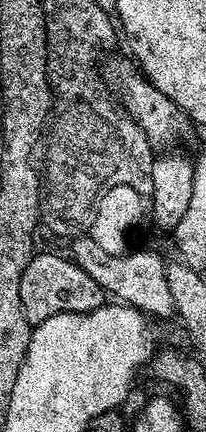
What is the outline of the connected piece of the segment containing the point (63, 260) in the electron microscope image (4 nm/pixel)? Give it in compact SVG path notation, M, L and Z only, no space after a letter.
M32 254L21 273L21 309L32 325L63 313L89 313L105 302L105 288L97 285L97 281L93 281L73 259L63 255Z

